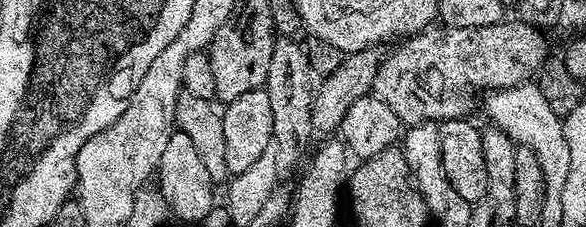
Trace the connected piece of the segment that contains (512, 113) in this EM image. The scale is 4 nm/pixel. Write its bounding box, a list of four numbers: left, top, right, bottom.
[485,82,570,195]

